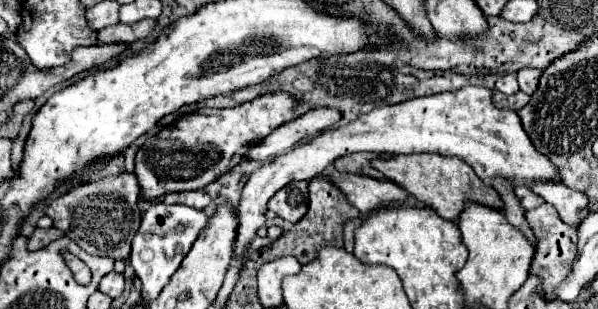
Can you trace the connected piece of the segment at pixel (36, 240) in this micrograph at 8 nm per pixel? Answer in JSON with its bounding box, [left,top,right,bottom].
[28,228,64,250]

